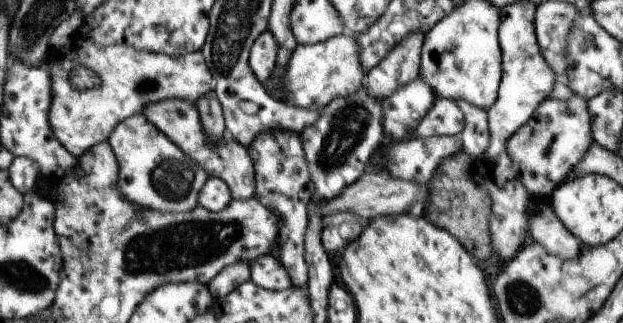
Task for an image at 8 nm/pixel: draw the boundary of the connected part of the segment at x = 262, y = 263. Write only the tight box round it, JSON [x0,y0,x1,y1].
[249,254,291,291]

